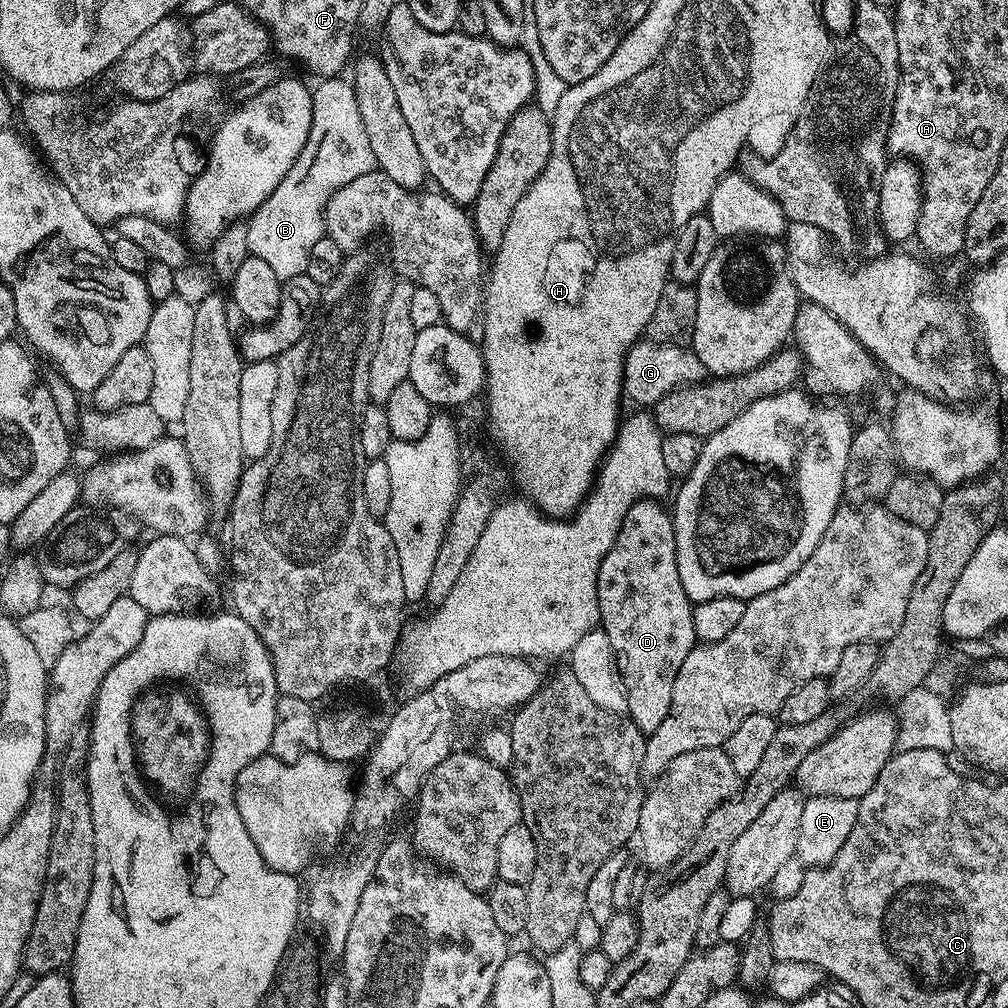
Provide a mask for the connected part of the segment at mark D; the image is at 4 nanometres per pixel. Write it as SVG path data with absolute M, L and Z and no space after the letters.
M640 500L626 514L609 553L601 562L596 578L597 602L600 611L599 627L614 646L614 658L624 684L628 703L627 717L645 734L658 730L666 714L670 714L670 693L674 678L686 662L686 654L697 647L694 634L694 601L682 590L676 561L676 525L660 500Z

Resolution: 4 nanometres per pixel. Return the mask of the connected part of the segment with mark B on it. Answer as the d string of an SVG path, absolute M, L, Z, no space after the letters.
M324 78L317 84L320 85L311 89L312 125L306 146L302 146L286 178L278 182L278 190L274 190L274 194L270 194L270 198L266 198L266 202L262 202L262 206L258 206L258 210L247 221L249 253L268 263L270 270L274 270L274 274L282 282L303 273L314 242L318 242L326 234L324 208L328 204L329 196L346 186L346 182L376 168L376 159L362 126L362 114L358 114L358 102L351 83L344 78Z

